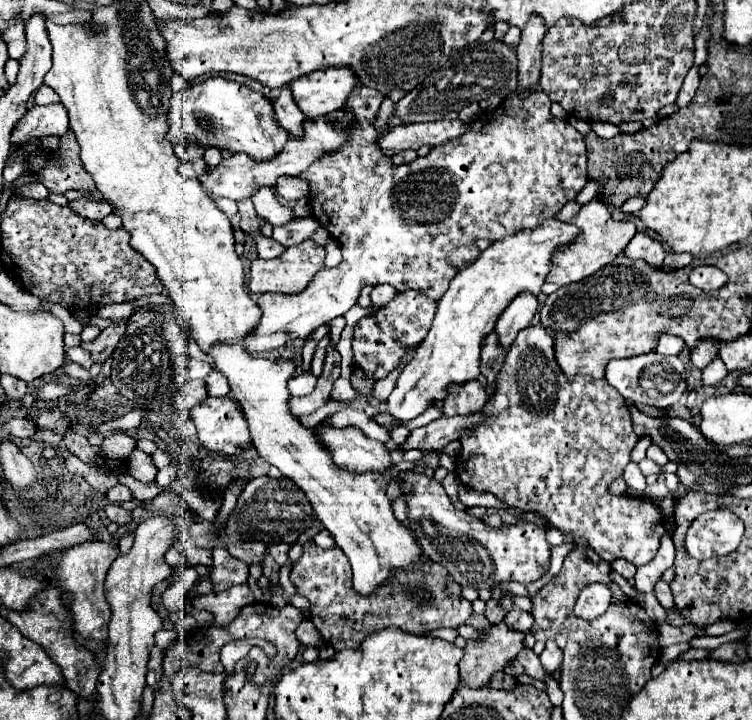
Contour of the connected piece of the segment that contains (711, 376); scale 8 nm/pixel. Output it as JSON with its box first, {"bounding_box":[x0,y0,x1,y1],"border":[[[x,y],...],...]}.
{"bounding_box":[702,359,728,385],"border":[[[720,359],[712,361],[704,371],[702,371],[702,385],[716,385],[728,375],[728,369]]]}

